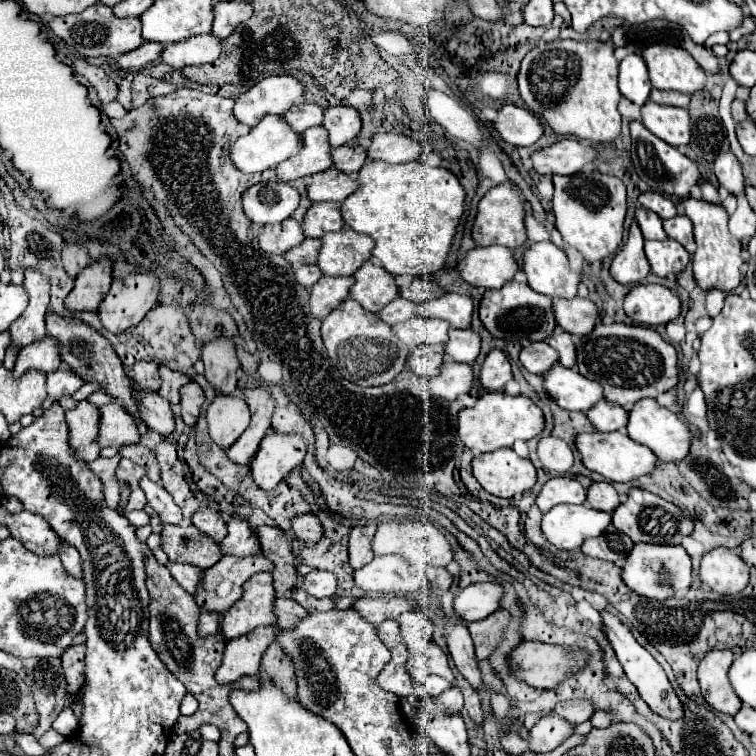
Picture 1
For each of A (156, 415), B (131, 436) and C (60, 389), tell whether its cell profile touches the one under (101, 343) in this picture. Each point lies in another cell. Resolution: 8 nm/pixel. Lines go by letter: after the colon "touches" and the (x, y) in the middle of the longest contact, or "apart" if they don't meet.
A: touches (138, 409)
B: touches (130, 417)
C: touches (73, 373)

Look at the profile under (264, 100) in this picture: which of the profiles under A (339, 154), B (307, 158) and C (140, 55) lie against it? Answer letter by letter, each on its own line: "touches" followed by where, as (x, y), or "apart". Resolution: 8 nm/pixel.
A: apart
B: apart
C: apart

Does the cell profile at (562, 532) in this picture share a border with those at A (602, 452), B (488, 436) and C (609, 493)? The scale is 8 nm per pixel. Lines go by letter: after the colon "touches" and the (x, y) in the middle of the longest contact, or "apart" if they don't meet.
A: apart
B: apart
C: touches (597, 509)

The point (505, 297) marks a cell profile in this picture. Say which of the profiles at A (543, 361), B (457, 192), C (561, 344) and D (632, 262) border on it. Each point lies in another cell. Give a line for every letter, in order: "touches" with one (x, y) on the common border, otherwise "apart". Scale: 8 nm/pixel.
A: touches (534, 340)
B: apart
C: touches (551, 333)
D: apart

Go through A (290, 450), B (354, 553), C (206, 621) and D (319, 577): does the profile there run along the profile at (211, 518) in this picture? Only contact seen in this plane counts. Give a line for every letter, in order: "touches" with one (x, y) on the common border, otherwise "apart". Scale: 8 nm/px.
A: apart
B: apart
C: apart
D: apart

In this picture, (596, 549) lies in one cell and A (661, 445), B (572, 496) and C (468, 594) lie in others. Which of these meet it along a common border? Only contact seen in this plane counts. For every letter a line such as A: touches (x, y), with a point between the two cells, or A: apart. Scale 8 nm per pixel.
A: apart
B: apart
C: apart

